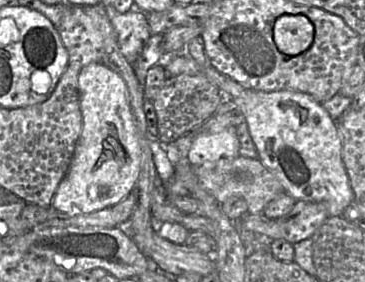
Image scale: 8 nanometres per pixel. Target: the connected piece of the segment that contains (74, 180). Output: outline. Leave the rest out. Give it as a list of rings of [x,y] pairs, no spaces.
[[[92,62],[80,69],[78,89],[82,129],[68,170],[51,202],[57,211],[70,214],[91,213],[121,202],[133,191],[141,164],[138,130],[122,77],[104,64]]]

